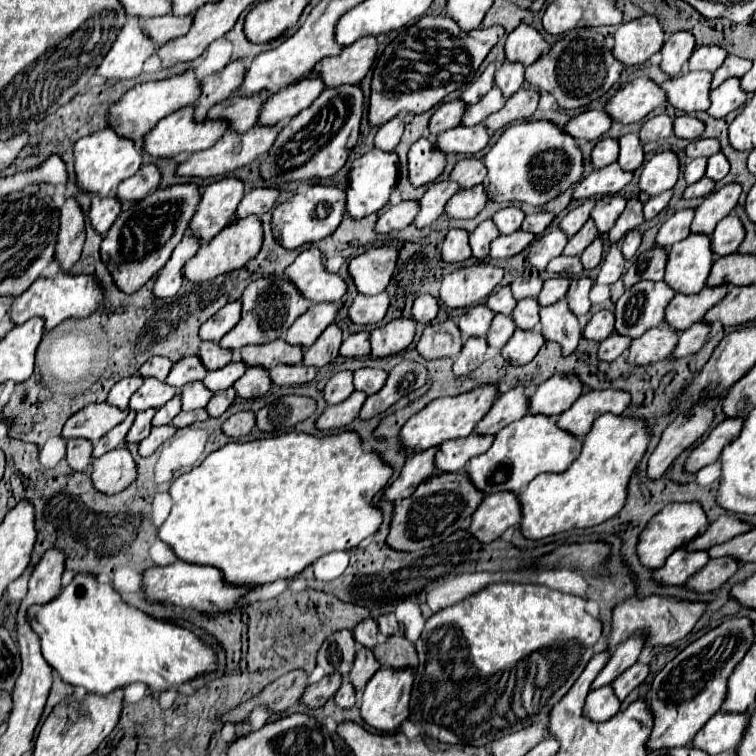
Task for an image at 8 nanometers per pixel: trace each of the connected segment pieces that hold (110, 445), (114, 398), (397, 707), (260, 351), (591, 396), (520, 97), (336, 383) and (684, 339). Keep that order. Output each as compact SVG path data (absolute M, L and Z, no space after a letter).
M131 410L129 416L127 416L119 426L115 426L115 430L109 430L101 440L97 440L97 442L93 444L93 456L97 458L97 456L103 456L103 454L109 452L109 450L119 448L119 446L123 444L123 440L125 440L125 434L129 432L129 428L131 428L131 424L133 424L133 418L135 418L135 412Z
M139 376L119 380L119 382L111 388L111 392L109 392L109 396L107 396L107 402L109 402L111 406L117 406L119 410L125 410L125 408L129 406L131 396L139 390L141 384L143 384L143 380L141 380Z
M379 670L375 676L367 682L363 690L363 706L361 706L361 718L365 724L375 728L381 734L393 734L399 730L399 726L409 718L409 696L411 696L411 684L413 684L413 672L411 670Z
M283 338L263 344L263 346L247 346L241 350L241 358L245 366L261 366L265 370L271 370L277 364L301 364L303 348L299 346L287 346Z
M587 390L575 400L571 408L567 408L563 414L557 416L555 424L577 438L583 438L597 416L605 412L621 414L629 406L629 400L631 396L627 392Z
M523 88L515 92L511 98L507 98L505 106L499 112L491 114L483 124L487 126L487 130L495 132L505 128L507 124L529 120L537 108L537 102L539 102L539 92L535 88Z
M343 370L343 372L337 372L327 382L327 386L323 388L323 396L325 396L325 402L329 406L333 406L333 404L339 404L339 402L347 400L347 396L351 396L353 390L355 390L353 388L353 372Z
M697 322L695 326L681 332L679 334L679 344L675 346L671 358L683 358L683 356L695 354L699 350L699 346L703 346L703 342L707 338L707 330L711 330L711 326L707 326L705 322Z

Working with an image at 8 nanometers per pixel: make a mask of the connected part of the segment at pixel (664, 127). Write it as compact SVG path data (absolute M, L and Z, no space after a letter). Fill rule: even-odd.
M661 114L661 116L649 118L641 126L639 140L641 140L641 144L647 144L647 142L655 142L655 140L667 138L667 136L671 136L671 132L673 132L673 120L667 114Z

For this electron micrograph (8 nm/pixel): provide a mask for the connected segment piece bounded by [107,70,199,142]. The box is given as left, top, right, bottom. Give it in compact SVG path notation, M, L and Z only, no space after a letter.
M187 70L185 74L159 80L159 82L145 82L135 88L131 88L119 102L115 102L109 112L107 112L107 124L121 136L121 138L131 138L133 142L143 140L147 130L155 126L161 118L189 106L195 102L195 94L199 94L199 82L195 78L193 70Z

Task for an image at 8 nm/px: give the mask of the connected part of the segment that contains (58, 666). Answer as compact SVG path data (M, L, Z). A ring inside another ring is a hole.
M77 574L73 582L61 590L61 594L47 606L31 606L31 628L41 638L41 650L45 660L59 672L59 676L71 686L83 686L87 692L107 696L117 688L125 688L135 682L143 682L149 692L159 694L169 688L181 686L197 676L213 674L217 670L215 650L197 638L191 630L173 626L169 622L151 618L149 614L125 604L111 584L101 584L95 576Z

